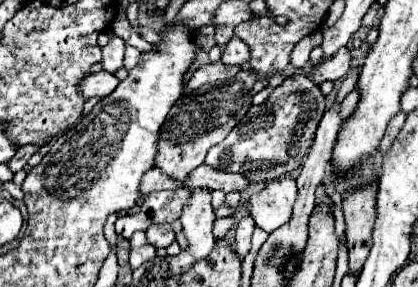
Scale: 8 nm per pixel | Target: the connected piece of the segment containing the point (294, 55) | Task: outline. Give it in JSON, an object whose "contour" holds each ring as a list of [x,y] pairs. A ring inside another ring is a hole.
{"contour":[[[315,32],[313,36],[307,36],[305,40],[301,40],[293,52],[291,52],[291,66],[295,68],[303,68],[309,62],[309,52],[313,46],[321,44],[321,32]]]}

